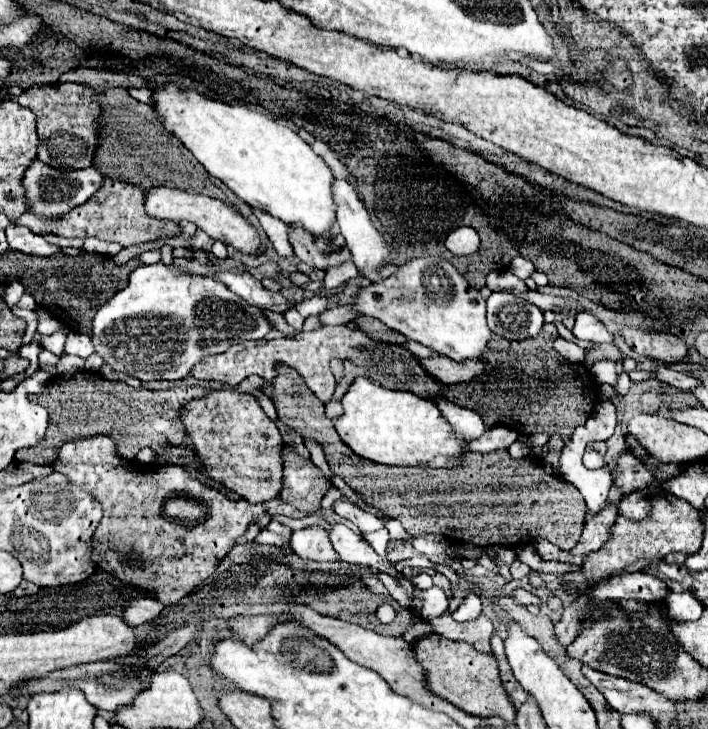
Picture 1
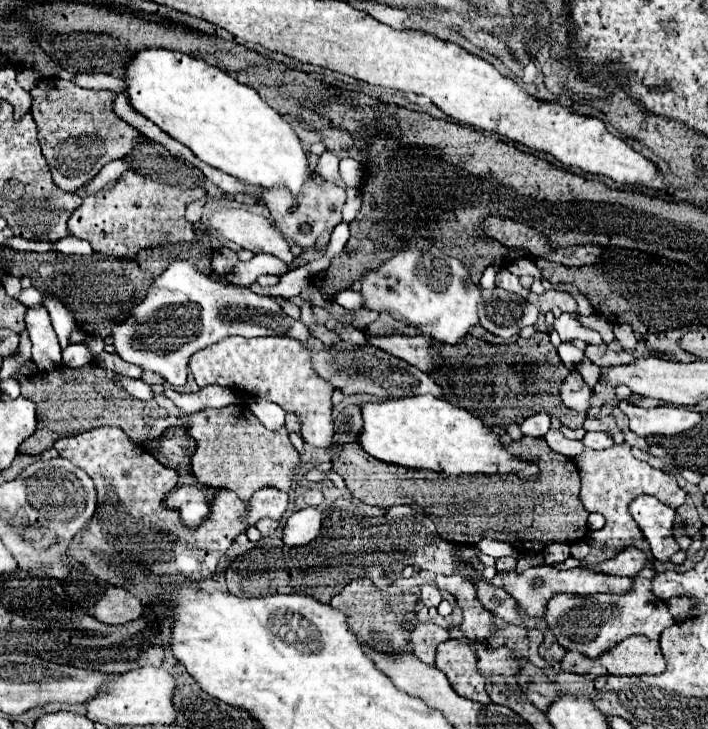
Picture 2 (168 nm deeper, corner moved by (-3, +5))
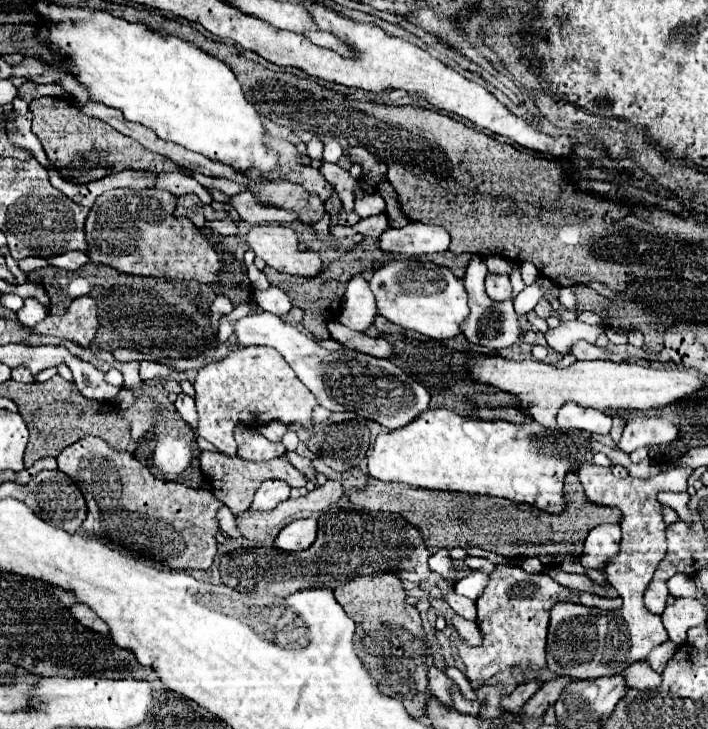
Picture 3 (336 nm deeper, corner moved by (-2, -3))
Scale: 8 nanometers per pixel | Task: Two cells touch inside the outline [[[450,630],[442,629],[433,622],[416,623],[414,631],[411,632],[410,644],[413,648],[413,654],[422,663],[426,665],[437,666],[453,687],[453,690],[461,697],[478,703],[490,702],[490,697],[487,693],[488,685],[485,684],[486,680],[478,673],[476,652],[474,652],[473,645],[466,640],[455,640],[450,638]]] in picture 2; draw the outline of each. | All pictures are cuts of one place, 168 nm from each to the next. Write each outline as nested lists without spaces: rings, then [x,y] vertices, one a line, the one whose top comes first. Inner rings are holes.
[[[433,622],[416,623],[414,631],[411,632],[410,644],[413,648],[413,654],[422,663],[436,666],[436,651],[440,643],[450,639],[450,630],[442,629]]]
[[[448,639],[437,646],[436,666],[461,697],[478,703],[490,702],[486,680],[478,673],[476,652],[466,640]]]

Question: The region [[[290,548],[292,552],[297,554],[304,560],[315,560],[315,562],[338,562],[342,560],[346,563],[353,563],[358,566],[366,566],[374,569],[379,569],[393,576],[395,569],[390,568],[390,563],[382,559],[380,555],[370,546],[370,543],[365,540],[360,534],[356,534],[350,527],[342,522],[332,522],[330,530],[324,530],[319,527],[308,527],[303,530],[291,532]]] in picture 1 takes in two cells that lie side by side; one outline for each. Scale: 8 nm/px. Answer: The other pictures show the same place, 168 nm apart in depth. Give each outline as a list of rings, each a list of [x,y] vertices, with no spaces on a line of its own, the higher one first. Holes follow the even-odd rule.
[[[332,522],[327,534],[332,547],[338,552],[342,561],[379,569],[391,576],[395,574],[395,569],[390,568],[390,563],[377,554],[365,537],[350,530],[346,524]]]
[[[308,527],[291,532],[290,548],[304,560],[315,562],[338,562],[338,552],[332,547],[326,530],[319,527]]]

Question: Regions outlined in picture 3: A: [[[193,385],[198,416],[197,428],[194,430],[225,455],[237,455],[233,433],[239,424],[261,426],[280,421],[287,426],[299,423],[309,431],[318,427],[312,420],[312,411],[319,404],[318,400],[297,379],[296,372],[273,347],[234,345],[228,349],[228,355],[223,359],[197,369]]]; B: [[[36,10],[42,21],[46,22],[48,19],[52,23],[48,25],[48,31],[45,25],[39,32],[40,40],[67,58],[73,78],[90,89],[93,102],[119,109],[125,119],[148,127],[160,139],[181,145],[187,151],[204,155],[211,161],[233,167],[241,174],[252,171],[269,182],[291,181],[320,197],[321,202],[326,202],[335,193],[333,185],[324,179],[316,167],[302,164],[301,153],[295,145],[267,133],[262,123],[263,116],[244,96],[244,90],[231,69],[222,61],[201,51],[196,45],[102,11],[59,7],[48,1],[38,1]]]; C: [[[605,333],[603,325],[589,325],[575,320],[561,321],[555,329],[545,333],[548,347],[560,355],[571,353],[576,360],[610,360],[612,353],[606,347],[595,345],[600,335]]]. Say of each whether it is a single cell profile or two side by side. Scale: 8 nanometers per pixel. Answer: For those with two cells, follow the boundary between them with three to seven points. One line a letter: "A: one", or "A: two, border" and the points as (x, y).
A: one
B: two, border (268, 133), (264, 140), (278, 154), (278, 164), (265, 178)
C: two, border (594, 344), (583, 339), (579, 340), (569, 352)

